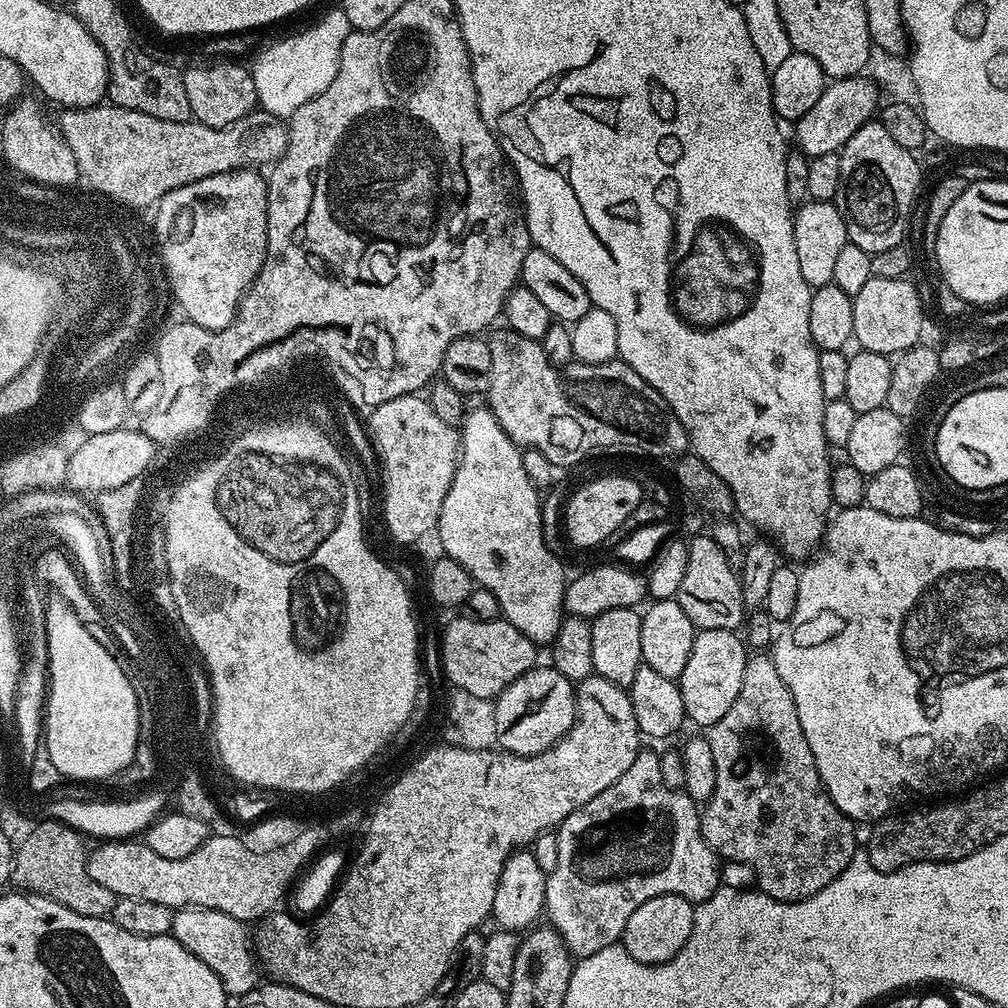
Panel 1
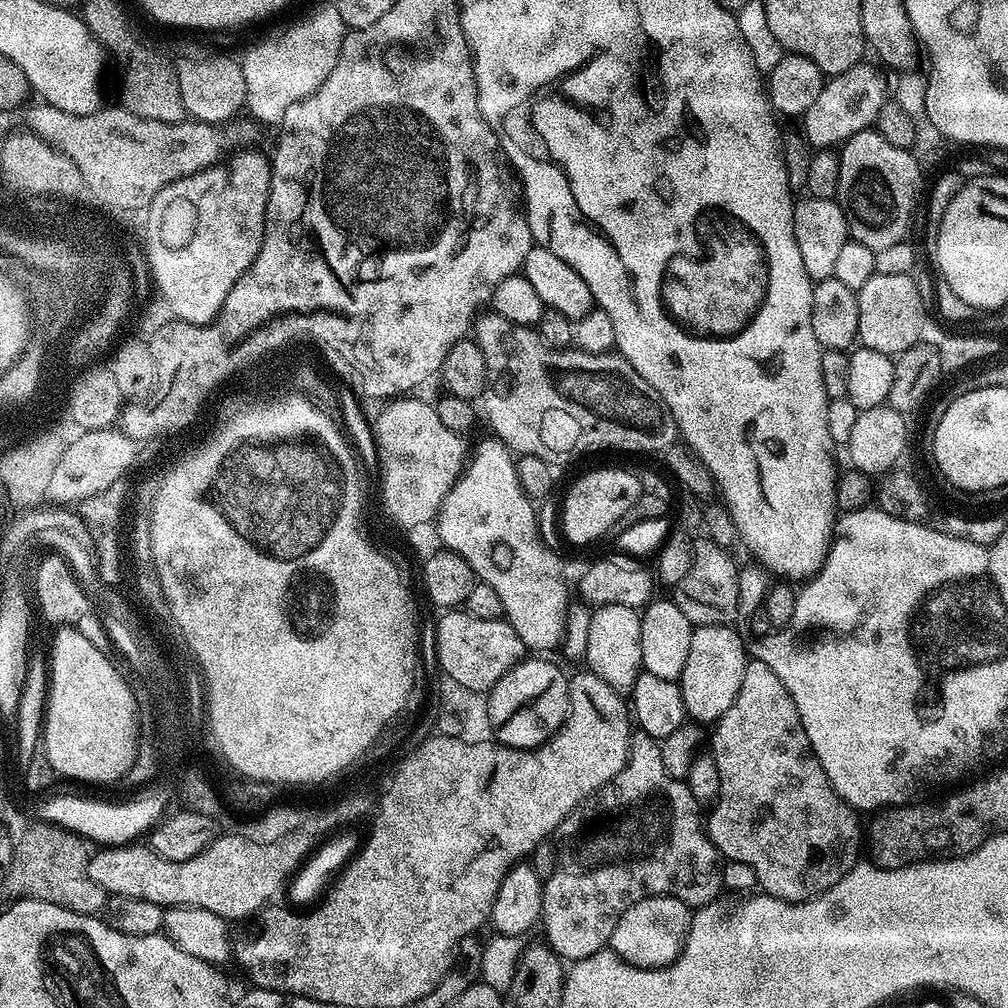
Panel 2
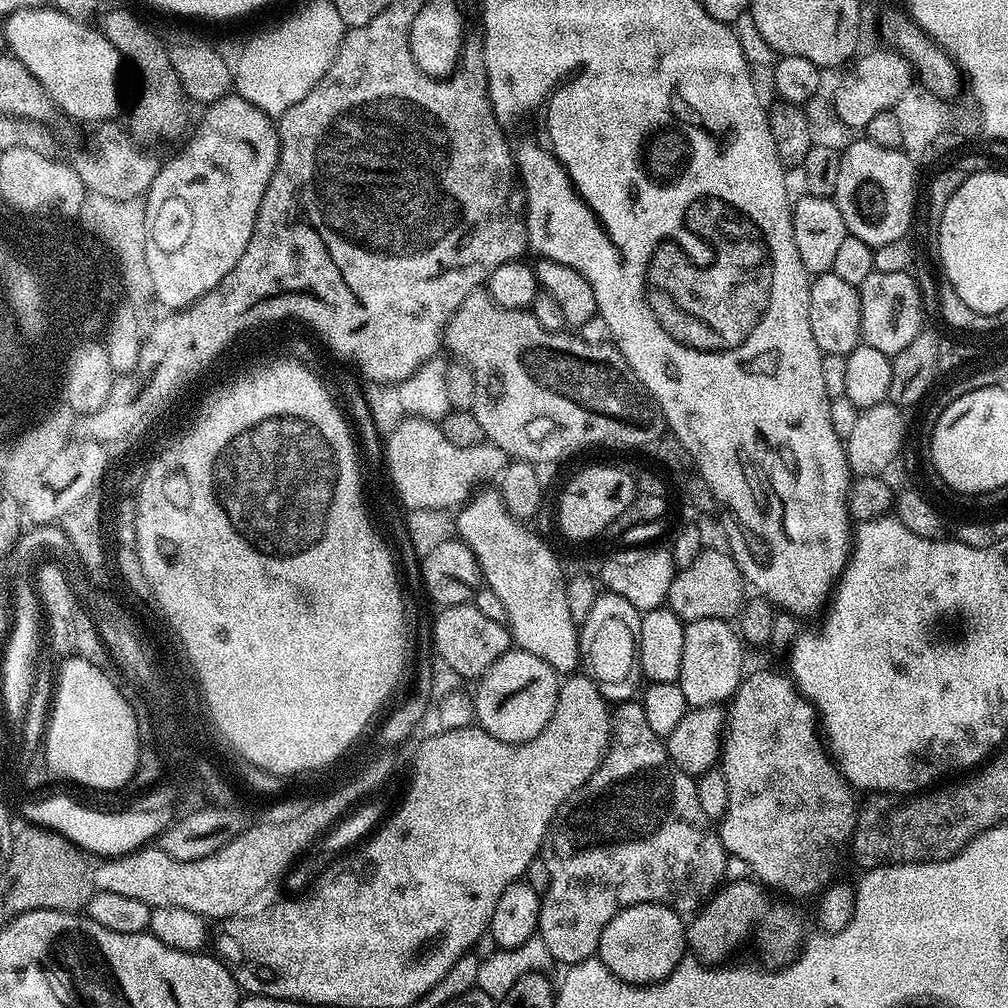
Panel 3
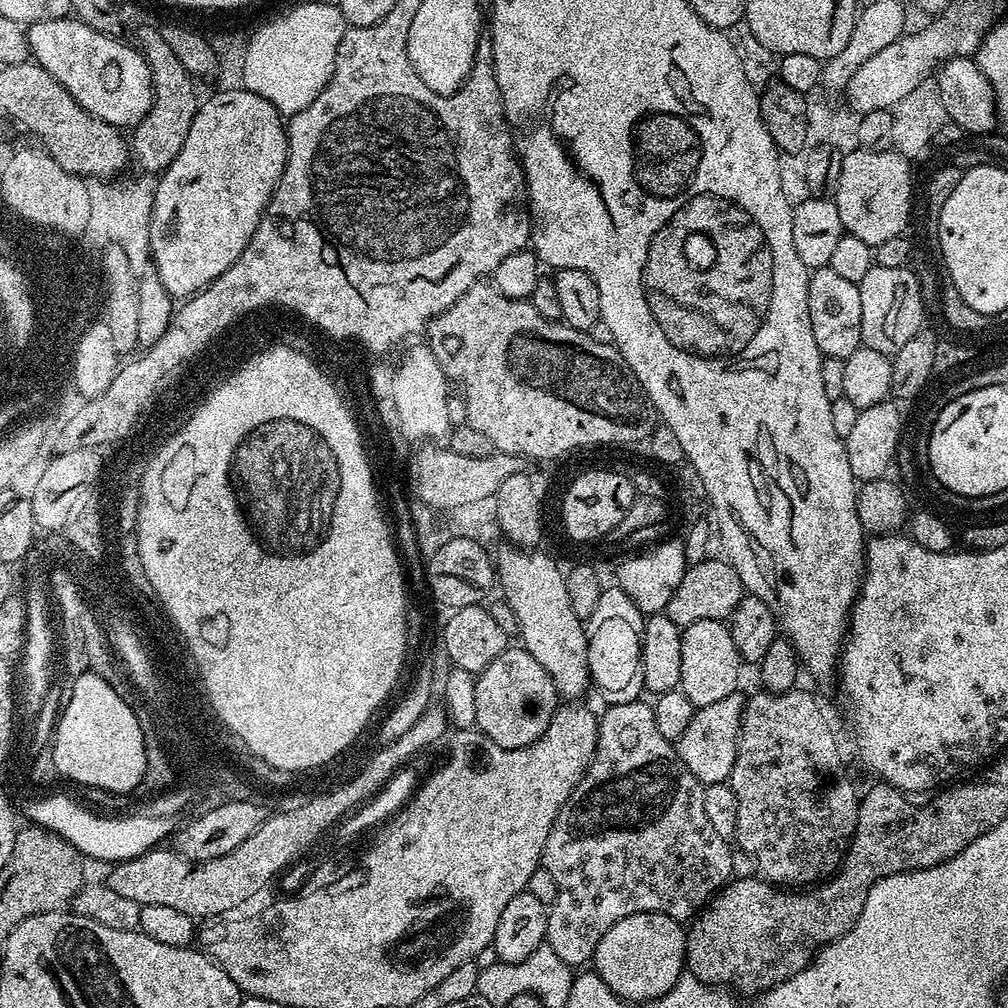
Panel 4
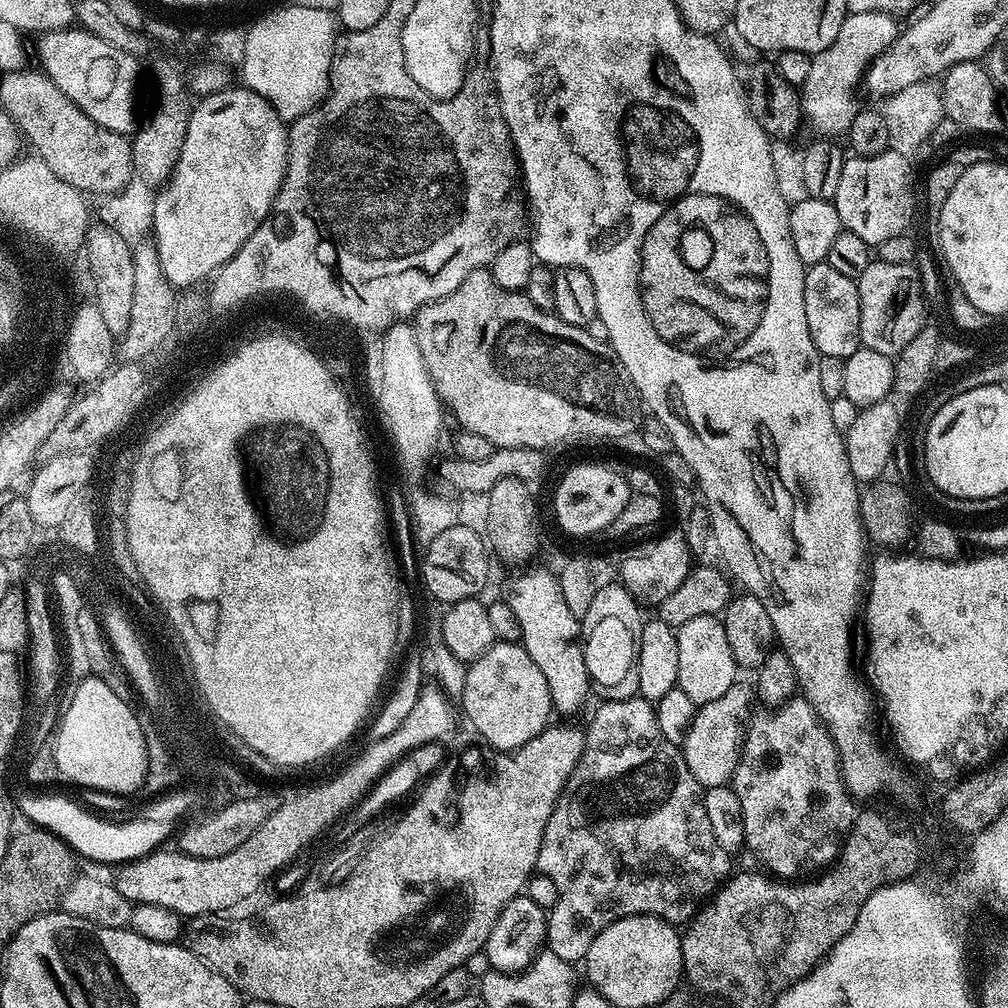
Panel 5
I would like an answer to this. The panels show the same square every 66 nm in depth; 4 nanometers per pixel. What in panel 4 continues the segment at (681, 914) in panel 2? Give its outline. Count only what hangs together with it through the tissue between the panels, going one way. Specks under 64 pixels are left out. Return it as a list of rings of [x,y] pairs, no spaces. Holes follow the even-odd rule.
[[[657,912],[630,914],[622,918],[622,922],[614,922],[614,926],[610,926],[610,930],[606,930],[606,934],[600,937],[594,957],[594,971],[602,978],[602,982],[606,982],[606,986],[610,986],[614,995],[621,996],[626,1001],[657,1000],[674,986],[678,969],[686,962],[684,959],[685,943],[686,928],[681,921]]]

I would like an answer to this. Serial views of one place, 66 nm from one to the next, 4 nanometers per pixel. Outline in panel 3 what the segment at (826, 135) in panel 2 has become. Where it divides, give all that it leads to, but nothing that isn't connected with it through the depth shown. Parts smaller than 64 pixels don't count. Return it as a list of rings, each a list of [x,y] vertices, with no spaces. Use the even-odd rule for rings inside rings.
[[[895,50],[883,51],[868,52],[864,57],[861,55],[847,69],[849,72],[841,78],[840,85],[832,96],[832,108],[836,111],[836,116],[848,128],[867,129],[870,118],[874,118],[874,114],[895,109],[908,88],[914,84],[914,73],[908,59]]]

